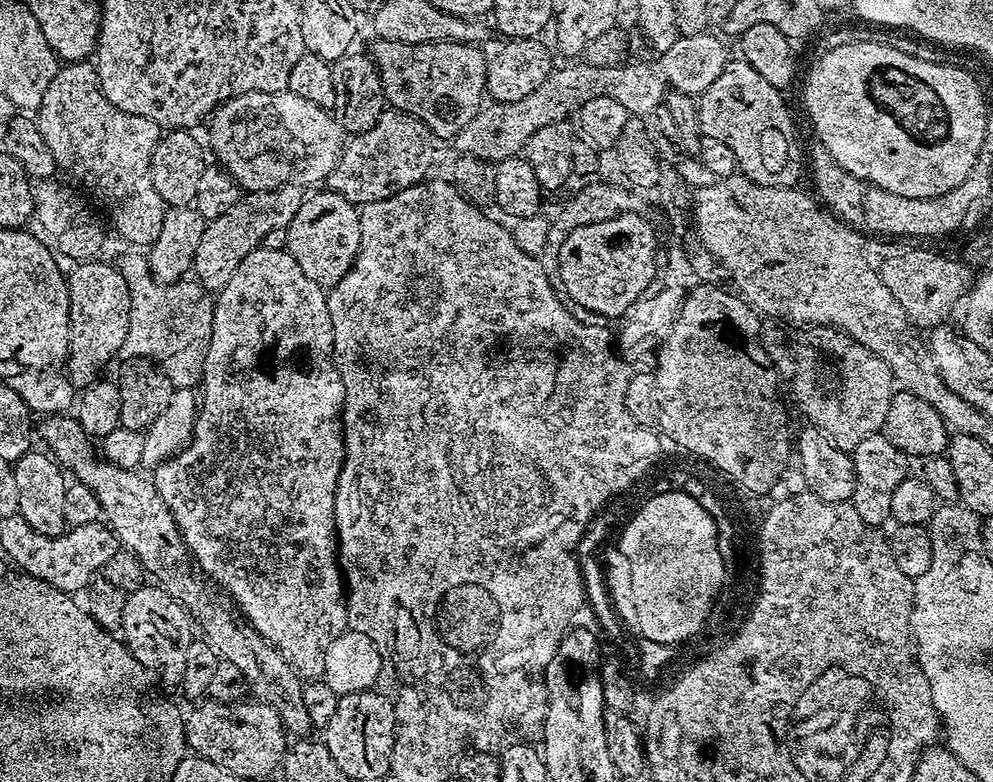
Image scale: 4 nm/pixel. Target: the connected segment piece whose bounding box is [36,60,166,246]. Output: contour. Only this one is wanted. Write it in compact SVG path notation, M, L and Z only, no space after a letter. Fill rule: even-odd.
M73 61L64 65L61 65L57 72L50 80L50 84L46 86L46 91L42 96L42 102L40 107L36 111L36 123L43 135L44 142L50 150L57 169L63 174L63 172L71 179L68 179L73 185L76 185L94 204L95 207L105 216L107 223L111 224L115 232L124 240L132 243L129 245L138 246L134 244L144 244L143 246L151 245L156 240L158 232L162 228L162 218L166 211L166 205L162 198L154 190L153 185L149 180L149 170L152 152L162 137L162 129L156 122L152 122L148 118L142 118L140 115L126 114L125 111L118 110L109 100L102 95L100 90L100 83L97 82L96 67L91 61Z

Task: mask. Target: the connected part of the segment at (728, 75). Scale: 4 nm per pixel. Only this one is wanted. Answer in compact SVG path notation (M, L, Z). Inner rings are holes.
M730 62L698 100L701 133L709 141L730 146L739 171L759 184L780 184L780 176L792 182L800 172L796 128L780 96L783 95L759 76L758 70L743 62Z

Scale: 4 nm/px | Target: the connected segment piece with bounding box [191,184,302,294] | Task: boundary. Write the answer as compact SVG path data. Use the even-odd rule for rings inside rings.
M287 184L278 189L247 192L222 214L222 218L214 218L204 225L202 242L198 242L198 250L192 259L191 271L201 287L209 294L219 294L230 282L234 270L238 270L238 262L246 258L255 248L261 247L270 234L270 230L288 228L294 222L294 214L298 214L298 206L302 199L302 188L298 184Z

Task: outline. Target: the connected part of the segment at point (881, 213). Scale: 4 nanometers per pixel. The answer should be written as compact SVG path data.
M958 185L960 192L950 190L952 196L942 194L944 200L930 198L906 198L902 194L894 194L890 190L882 190L875 186L869 187L864 207L863 227L872 232L881 232L884 236L939 236L951 237L948 228L960 232L960 216L964 216L964 208L972 204L968 200L968 188Z

